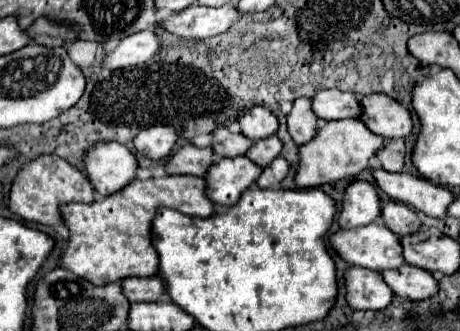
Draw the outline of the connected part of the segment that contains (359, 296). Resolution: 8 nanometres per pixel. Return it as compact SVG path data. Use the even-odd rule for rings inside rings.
M352 266L344 272L346 302L354 310L380 310L386 308L394 294L384 284L380 272Z

